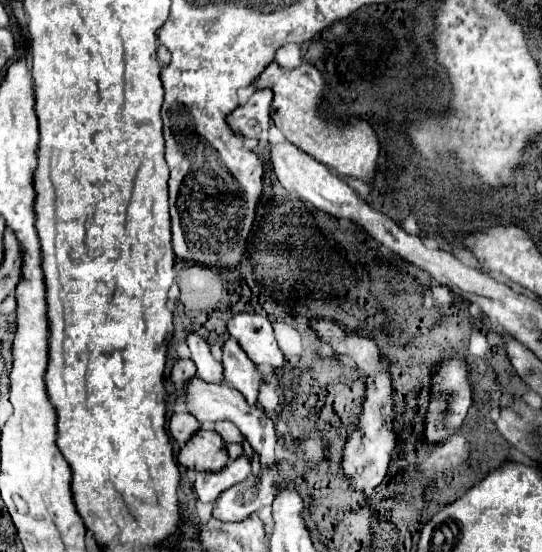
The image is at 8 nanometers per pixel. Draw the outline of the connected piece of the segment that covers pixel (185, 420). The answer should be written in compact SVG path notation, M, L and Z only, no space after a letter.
M174 414L170 418L170 434L178 444L186 444L198 430L200 430L200 422L196 418L192 418L192 414Z

